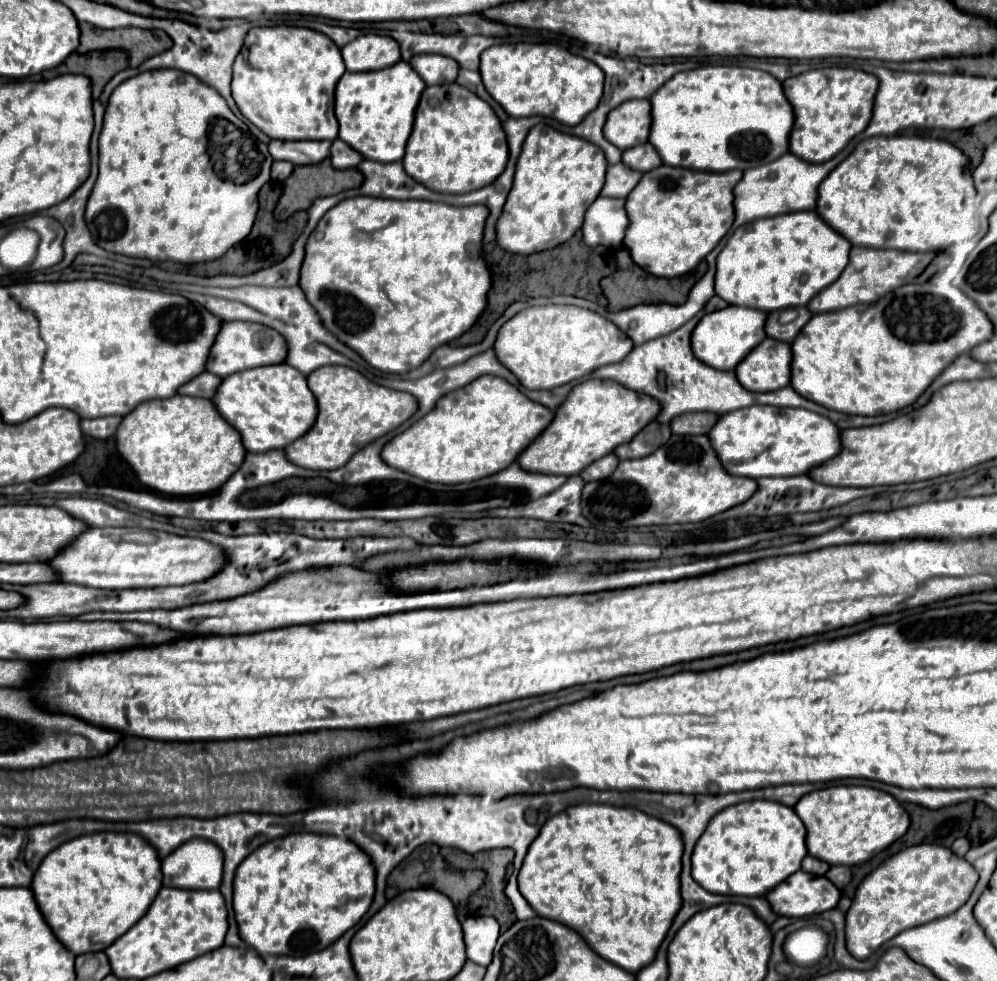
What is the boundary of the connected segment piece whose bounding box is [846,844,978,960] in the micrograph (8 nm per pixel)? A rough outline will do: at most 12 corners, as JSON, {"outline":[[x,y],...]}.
{"outline":[[918,844],[860,882],[846,948],[896,934],[956,912],[978,872]]}

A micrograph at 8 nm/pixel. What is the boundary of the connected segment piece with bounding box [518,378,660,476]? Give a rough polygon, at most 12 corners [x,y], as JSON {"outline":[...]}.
{"outline":[[612,380],[572,388],[520,454],[574,476],[628,444],[660,402]]}

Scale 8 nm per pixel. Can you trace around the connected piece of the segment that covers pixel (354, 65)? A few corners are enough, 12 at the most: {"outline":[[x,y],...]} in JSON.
{"outline":[[364,34],[342,48],[350,72],[400,60],[390,36]]}

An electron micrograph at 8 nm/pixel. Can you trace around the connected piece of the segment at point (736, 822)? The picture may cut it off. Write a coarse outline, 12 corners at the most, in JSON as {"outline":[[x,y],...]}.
{"outline":[[794,808],[716,814],[692,854],[708,892],[766,896],[800,870]]}

